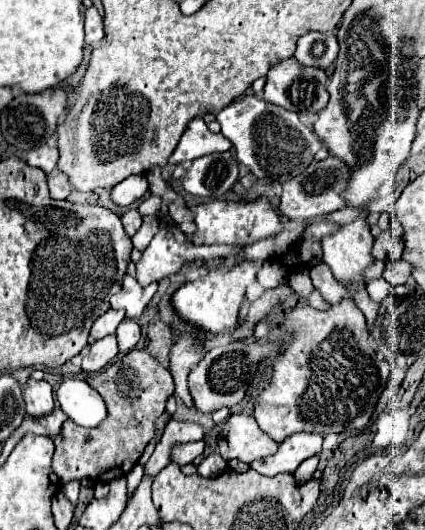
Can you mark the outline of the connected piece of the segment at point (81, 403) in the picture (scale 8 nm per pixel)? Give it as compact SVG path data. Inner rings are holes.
M78 378L64 380L56 388L56 402L70 420L84 428L94 428L106 418L106 406L102 402L102 396Z

